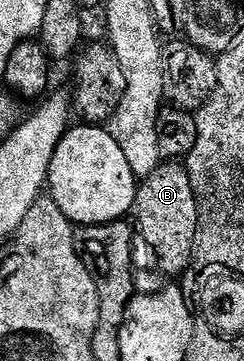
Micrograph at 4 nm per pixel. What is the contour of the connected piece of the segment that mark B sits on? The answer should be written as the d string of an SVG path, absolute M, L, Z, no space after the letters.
M162 162L157 169L140 181L137 197L133 203L132 215L135 219L135 228L147 243L153 247L154 257L160 261L164 256L181 256L181 252L193 251L193 243L199 237L199 217L197 214L197 199L191 186L188 167L181 162Z

